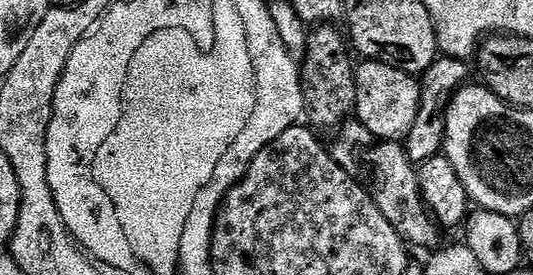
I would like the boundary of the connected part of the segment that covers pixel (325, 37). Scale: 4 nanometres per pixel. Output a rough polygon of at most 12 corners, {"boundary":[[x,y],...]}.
{"boundary":[[334,24],[310,30],[305,117],[333,132],[356,108],[356,62]]}

